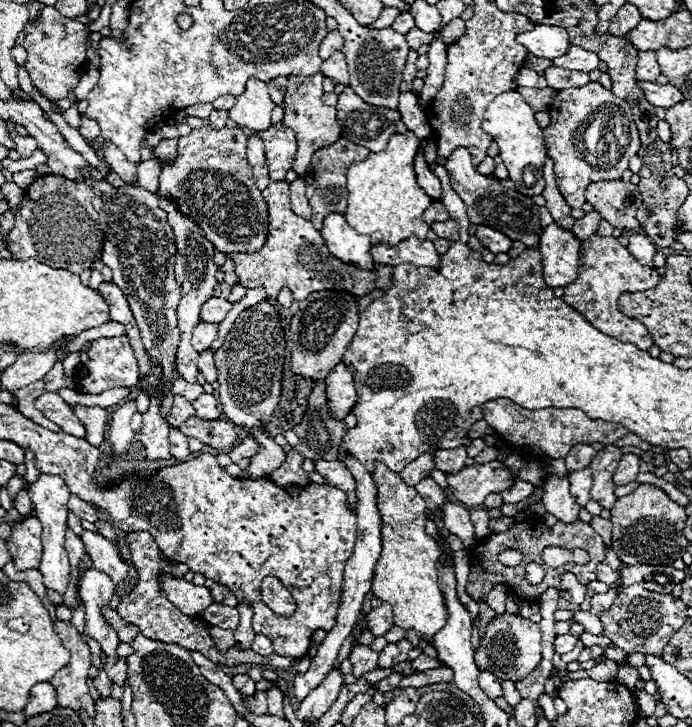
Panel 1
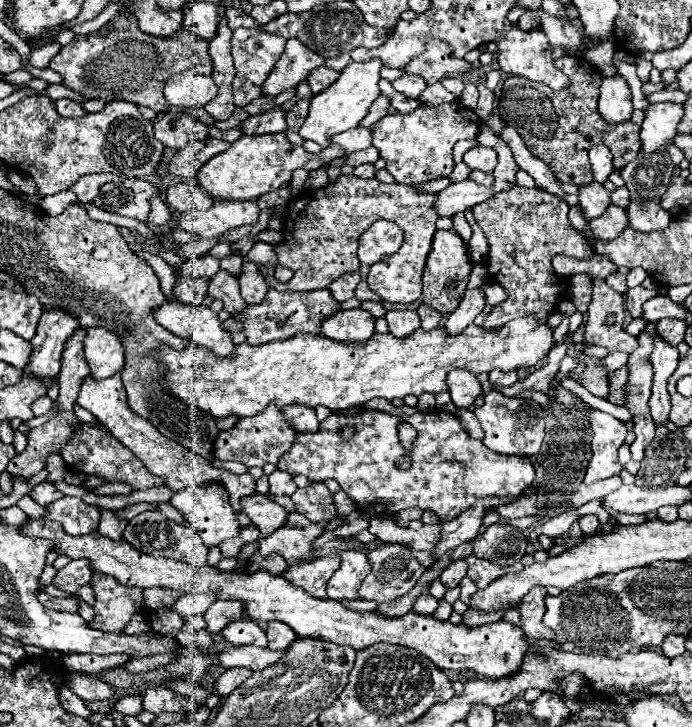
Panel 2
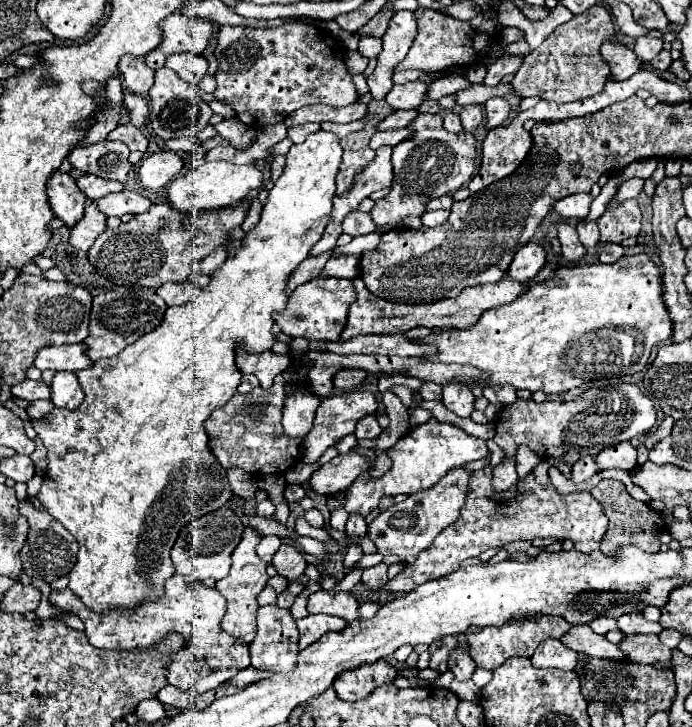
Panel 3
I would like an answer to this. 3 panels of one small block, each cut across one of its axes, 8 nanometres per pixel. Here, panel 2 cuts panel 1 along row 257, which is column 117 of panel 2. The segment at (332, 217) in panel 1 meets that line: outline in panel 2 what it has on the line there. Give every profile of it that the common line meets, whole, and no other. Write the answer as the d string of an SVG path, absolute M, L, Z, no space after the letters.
M88 328L84 354L90 364L90 374L98 380L114 376L124 366L124 342L118 334L104 328Z

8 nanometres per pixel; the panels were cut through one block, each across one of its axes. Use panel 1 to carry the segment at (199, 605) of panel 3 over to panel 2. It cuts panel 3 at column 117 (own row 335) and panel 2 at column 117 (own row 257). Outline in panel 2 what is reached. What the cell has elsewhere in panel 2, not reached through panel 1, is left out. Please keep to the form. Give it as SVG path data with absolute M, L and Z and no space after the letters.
M94 574L92 588L96 594L96 618L90 622L104 632L122 632L132 614L144 612L140 588L124 588L108 574Z

